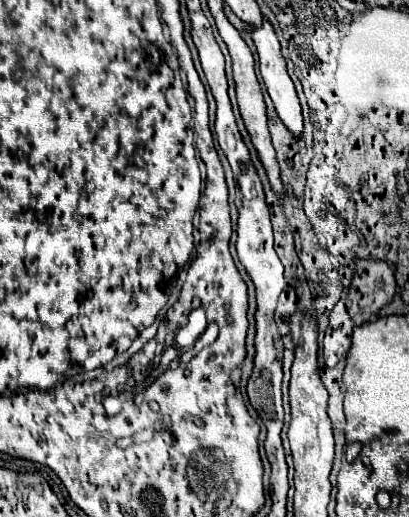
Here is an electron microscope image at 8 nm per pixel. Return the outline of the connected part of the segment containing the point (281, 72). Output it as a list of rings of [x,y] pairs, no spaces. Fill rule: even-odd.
[[[263,17],[263,23],[259,27],[251,27],[251,37],[253,37],[253,43],[257,47],[257,53],[259,53],[259,63],[261,63],[261,77],[267,85],[267,91],[269,91],[269,97],[273,99],[273,105],[277,109],[277,115],[279,119],[287,125],[287,129],[299,137],[301,131],[303,131],[303,117],[301,117],[301,105],[299,105],[299,99],[297,99],[297,93],[295,93],[295,85],[287,73],[287,67],[285,67],[285,59],[281,55],[281,47],[279,47],[279,41],[277,41],[277,35],[273,31],[273,25],[269,23],[267,17]]]

